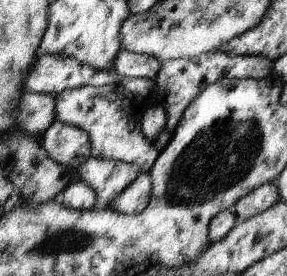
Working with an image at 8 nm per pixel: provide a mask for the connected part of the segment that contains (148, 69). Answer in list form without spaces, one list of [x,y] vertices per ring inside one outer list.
[[[122,49],[114,58],[113,67],[119,75],[156,80],[161,68],[161,61],[150,55]]]

